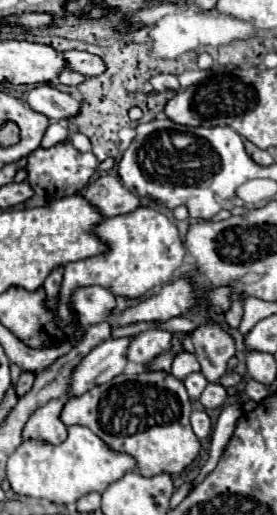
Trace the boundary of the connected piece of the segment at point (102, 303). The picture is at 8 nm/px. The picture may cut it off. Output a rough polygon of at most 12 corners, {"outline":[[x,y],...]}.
{"outline":[[100,286],[72,294],[76,320],[84,328],[110,320],[118,304]]}

